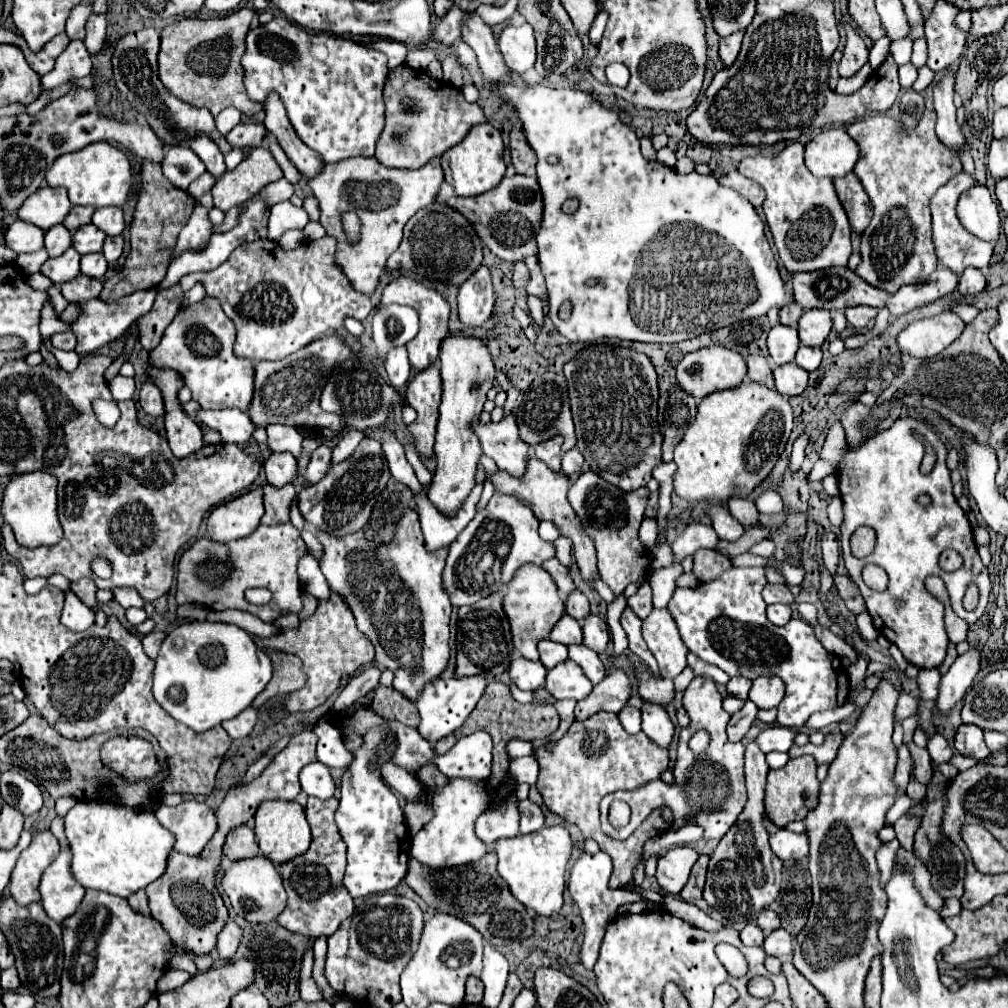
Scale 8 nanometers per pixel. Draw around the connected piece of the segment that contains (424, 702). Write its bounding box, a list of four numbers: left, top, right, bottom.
[417,677,485,739]

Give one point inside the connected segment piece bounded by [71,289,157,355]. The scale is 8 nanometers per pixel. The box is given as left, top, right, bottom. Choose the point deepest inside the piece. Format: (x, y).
(100, 323)

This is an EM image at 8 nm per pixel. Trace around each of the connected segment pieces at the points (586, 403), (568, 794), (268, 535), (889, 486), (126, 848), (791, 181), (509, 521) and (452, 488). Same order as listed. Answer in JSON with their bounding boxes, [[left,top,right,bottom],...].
[[565,341,661,491],[535,711,669,889],[177,523,307,621],[839,417,991,669],[65,801,175,897],[739,143,851,273],[443,495,555,607],[427,333,495,517]]

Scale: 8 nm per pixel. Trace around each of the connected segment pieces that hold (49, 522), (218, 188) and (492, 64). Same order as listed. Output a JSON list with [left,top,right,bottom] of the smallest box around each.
[[3,471,63,547],[211,147,283,211],[461,11,511,83]]

